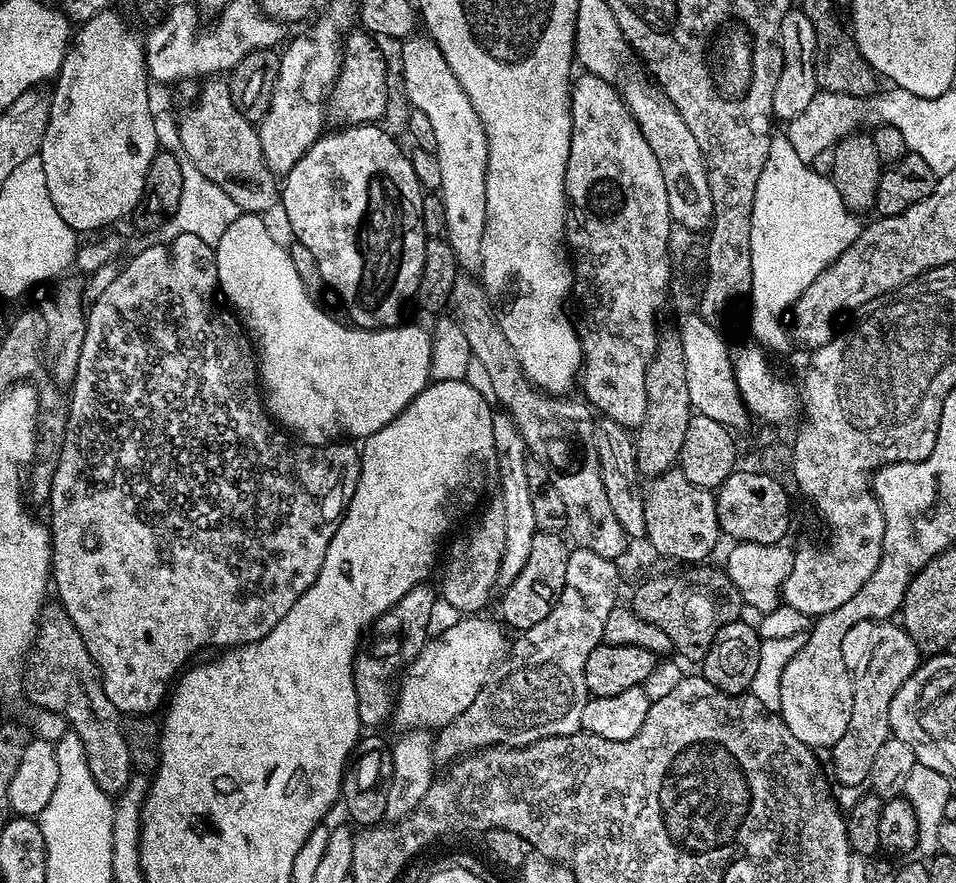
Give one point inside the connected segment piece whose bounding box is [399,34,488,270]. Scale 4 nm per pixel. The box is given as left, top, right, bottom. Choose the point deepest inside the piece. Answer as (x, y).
(460, 143)

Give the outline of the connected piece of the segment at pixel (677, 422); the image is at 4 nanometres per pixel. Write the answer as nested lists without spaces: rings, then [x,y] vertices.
[[[664,331],[657,339],[656,353],[646,372],[647,408],[643,421],[636,429],[636,469],[641,476],[658,476],[679,461],[686,428],[692,415],[689,391],[686,387],[685,358],[677,331]]]

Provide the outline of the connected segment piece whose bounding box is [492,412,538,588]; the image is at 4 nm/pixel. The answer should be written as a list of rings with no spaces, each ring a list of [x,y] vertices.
[[[498,412],[493,415],[495,454],[497,459],[497,471],[500,472],[500,484],[502,486],[502,511],[506,522],[506,546],[503,550],[502,562],[499,564],[499,578],[497,583],[501,587],[508,587],[514,578],[522,572],[527,558],[530,556],[530,547],[538,529],[534,522],[534,508],[530,501],[529,482],[526,477],[526,460],[528,449],[515,421],[506,412]]]

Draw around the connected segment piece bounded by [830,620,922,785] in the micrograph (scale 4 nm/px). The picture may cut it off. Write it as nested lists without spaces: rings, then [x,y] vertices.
[[[859,620],[842,638],[840,658],[852,673],[852,689],[854,690],[854,706],[850,710],[850,726],[846,726],[846,734],[838,738],[838,742],[830,749],[832,755],[832,772],[844,784],[864,784],[870,774],[870,766],[874,766],[874,758],[882,742],[886,742],[892,731],[890,726],[890,702],[894,702],[894,694],[914,674],[914,670],[922,663],[920,647],[910,638],[910,634],[899,623],[888,620]]]

